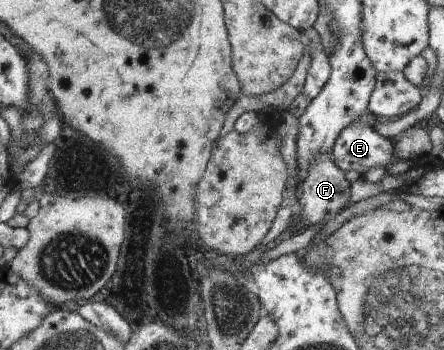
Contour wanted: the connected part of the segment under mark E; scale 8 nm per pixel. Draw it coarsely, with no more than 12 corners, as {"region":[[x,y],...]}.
{"region":[[368,123],[344,129],[331,154],[361,175],[397,161],[395,141]]}

